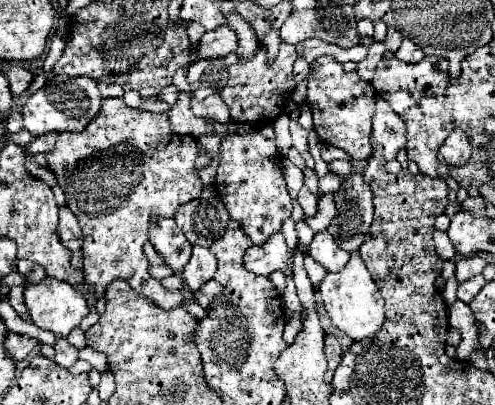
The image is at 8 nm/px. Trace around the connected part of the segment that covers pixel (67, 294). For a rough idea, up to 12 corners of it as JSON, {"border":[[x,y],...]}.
{"border":[[44,278],[24,290],[32,322],[62,338],[88,316],[84,292]]}

